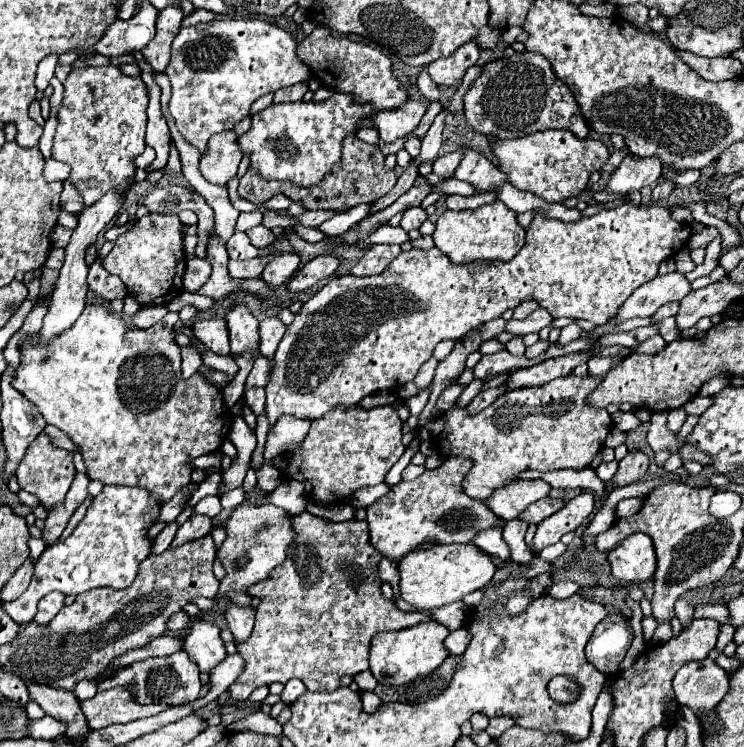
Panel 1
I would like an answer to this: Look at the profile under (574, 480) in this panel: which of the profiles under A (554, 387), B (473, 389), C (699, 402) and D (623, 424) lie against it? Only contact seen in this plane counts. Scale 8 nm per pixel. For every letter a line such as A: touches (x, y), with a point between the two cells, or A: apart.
A: touches (550, 470)
B: apart
C: apart
D: apart

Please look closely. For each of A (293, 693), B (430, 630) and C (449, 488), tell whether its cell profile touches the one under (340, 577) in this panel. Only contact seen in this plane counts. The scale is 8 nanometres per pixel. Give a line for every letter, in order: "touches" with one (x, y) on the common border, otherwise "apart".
A: touches (298, 679)
B: touches (389, 631)
C: touches (370, 540)

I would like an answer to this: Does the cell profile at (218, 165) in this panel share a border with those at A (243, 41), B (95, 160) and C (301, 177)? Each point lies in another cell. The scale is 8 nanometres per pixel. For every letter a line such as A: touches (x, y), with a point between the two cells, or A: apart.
A: touches (212, 136)
B: apart
C: touches (239, 146)

